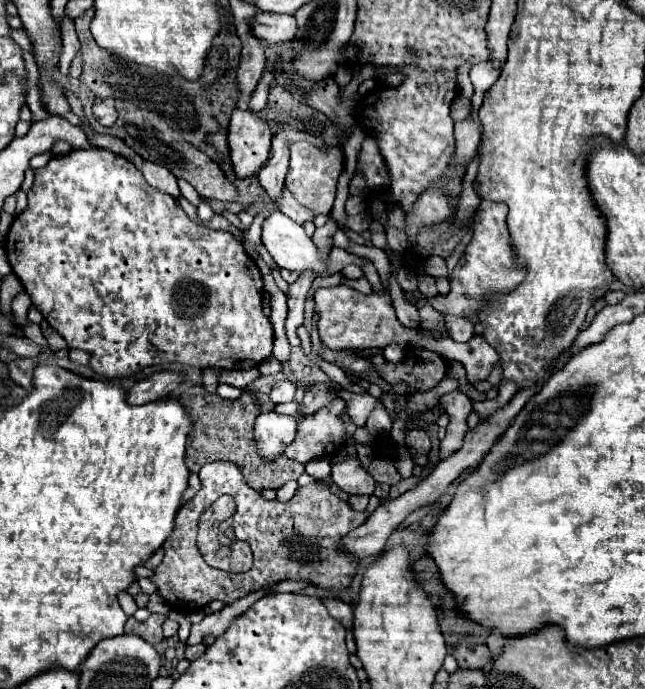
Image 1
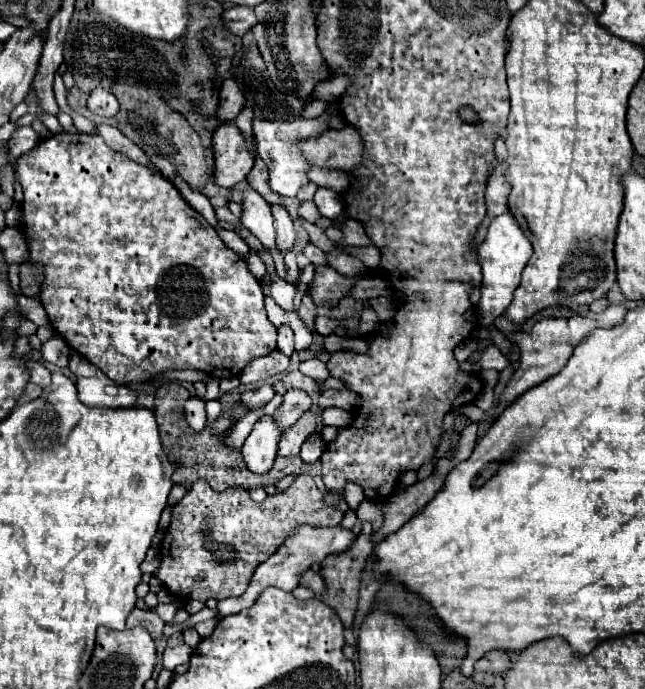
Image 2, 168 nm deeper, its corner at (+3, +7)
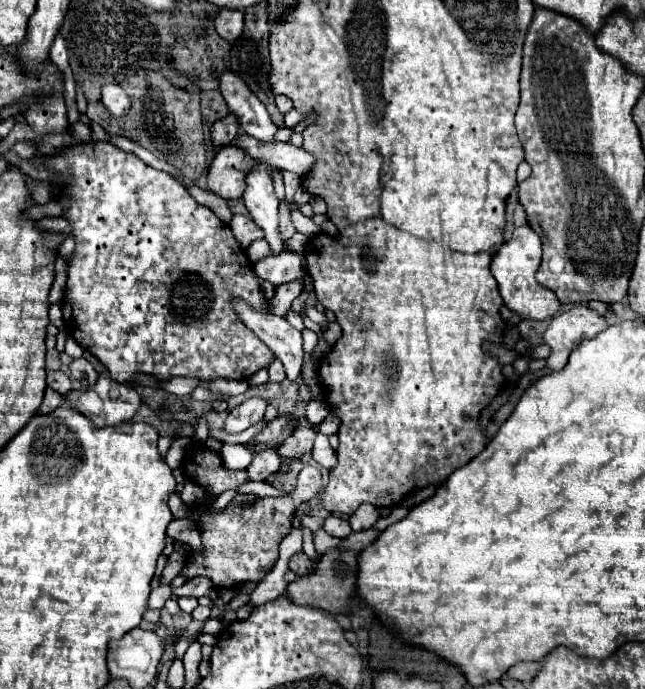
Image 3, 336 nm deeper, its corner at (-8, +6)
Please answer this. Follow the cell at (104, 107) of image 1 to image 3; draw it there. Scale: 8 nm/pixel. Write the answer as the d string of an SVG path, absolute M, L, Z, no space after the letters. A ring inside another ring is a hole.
M109 83L109 85L103 87L103 91L101 91L101 101L103 101L103 105L107 107L107 111L109 111L111 115L115 115L115 117L127 115L129 107L131 107L131 101L129 101L127 93L121 89L121 85L113 85L113 83Z

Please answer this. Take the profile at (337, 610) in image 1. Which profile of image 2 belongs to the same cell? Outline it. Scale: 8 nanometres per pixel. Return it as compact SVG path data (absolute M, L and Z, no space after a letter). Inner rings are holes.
M312 570L302 572L302 576L300 576L300 586L310 588L310 590L314 590L316 594L322 594L322 592L324 592L324 582L322 582L320 574L318 574L318 572L312 572Z

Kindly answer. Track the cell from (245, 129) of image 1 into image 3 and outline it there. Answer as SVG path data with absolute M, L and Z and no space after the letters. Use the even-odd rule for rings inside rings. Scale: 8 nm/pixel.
M223 145L209 167L209 189L225 199L237 199L245 191L245 179L255 167L255 159L237 145Z

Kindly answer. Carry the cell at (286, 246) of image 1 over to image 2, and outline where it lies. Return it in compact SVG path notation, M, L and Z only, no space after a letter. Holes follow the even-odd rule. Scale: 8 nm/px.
M244 188L242 198L242 224L248 228L266 248L276 246L276 230L272 226L272 210L268 202L252 188Z

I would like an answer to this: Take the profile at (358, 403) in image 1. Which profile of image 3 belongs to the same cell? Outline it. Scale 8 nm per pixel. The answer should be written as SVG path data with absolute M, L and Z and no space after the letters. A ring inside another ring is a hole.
M331 415L329 419L323 419L323 421L321 421L319 431L325 433L325 435L331 435L331 433L335 433L335 431L339 429L339 425L341 425L341 419L335 417L335 415Z

